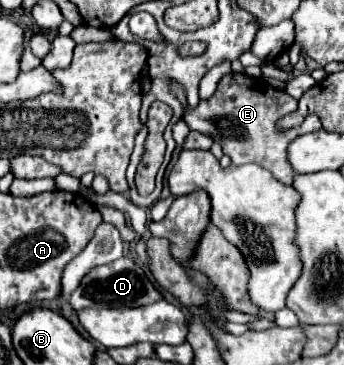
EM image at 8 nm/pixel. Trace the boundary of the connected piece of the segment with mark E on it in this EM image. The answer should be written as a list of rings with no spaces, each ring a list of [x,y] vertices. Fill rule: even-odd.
[[[228,73],[220,79],[218,89],[210,99],[200,101],[196,107],[188,107],[188,105],[184,107],[182,121],[192,131],[204,133],[204,135],[212,137],[216,143],[220,143],[224,153],[232,159],[234,165],[258,163],[264,169],[268,169],[278,181],[290,185],[294,171],[290,169],[290,163],[286,161],[288,143],[298,135],[318,131],[322,128],[322,124],[316,115],[312,115],[296,128],[279,133],[276,123],[284,115],[294,113],[298,107],[298,101],[294,97],[290,97],[286,91],[280,91],[274,87],[270,87],[270,93],[268,93],[266,81],[262,81],[262,79],[252,79],[244,73]],[[270,93],[282,93],[282,109]]]

